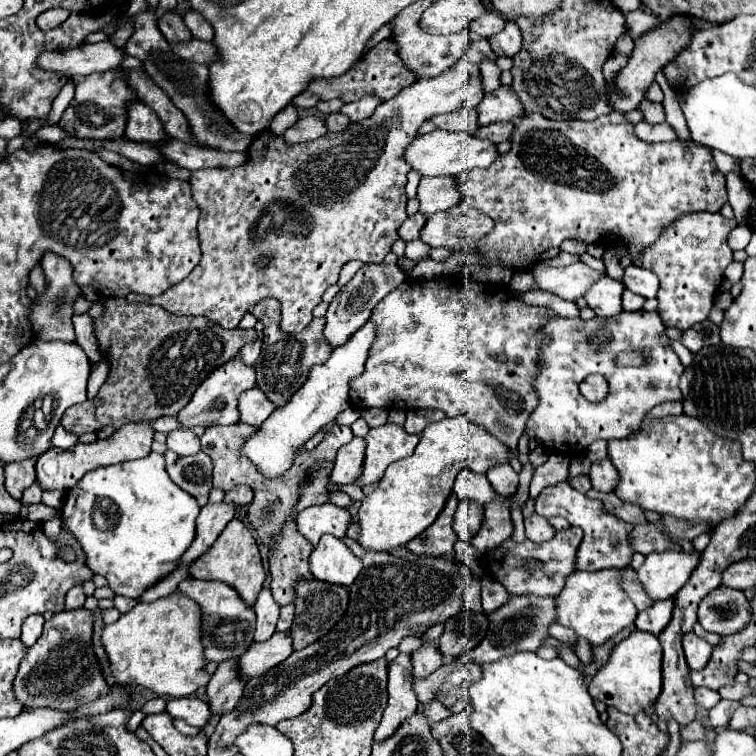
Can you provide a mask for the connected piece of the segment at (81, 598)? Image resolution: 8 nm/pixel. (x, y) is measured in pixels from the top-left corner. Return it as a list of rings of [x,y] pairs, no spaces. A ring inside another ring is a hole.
[[[75,585],[73,589],[69,589],[69,593],[67,593],[67,601],[65,601],[65,609],[69,611],[69,609],[79,609],[79,607],[83,607],[83,603],[85,603],[85,593],[83,593],[83,587],[81,585]]]

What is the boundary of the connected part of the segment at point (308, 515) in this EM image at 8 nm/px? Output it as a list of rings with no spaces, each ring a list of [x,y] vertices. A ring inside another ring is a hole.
[[[331,503],[307,507],[297,517],[297,529],[313,545],[317,545],[321,535],[325,535],[325,533],[331,533],[331,535],[343,539],[349,525],[351,525],[351,513],[347,509],[341,509]]]

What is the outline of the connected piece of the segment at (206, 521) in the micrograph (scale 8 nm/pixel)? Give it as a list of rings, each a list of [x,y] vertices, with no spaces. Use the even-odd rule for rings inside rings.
[[[225,501],[207,503],[197,517],[197,537],[191,543],[189,551],[183,555],[179,565],[185,565],[203,555],[219,537],[219,533],[225,529],[225,525],[235,517],[235,513],[237,513],[235,503],[225,503]]]

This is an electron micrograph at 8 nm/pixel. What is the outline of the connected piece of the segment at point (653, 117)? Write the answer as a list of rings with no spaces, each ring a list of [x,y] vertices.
[[[641,101],[639,109],[645,115],[647,123],[663,123],[665,121],[665,111],[661,103],[651,103],[651,101]]]

